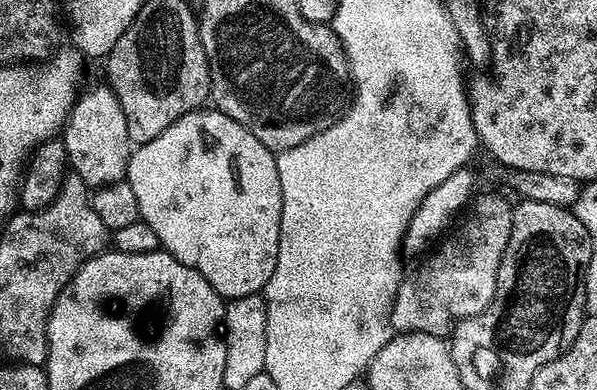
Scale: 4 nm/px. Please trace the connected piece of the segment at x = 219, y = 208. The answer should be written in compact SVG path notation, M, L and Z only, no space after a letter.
M201 109L186 113L178 117L174 125L162 129L162 133L154 137L154 141L141 143L133 150L128 162L126 182L130 185L130 189L134 189L134 197L138 197L140 218L146 225L150 225L150 229L154 229L154 233L158 233L161 248L171 253L178 261L182 261L182 265L190 265L190 269L202 273L202 277L206 277L206 281L214 285L216 292L225 301L263 292L265 285L270 281L270 273L274 273L274 265L278 261L278 241L282 225L282 181L278 181L276 155L266 145L262 145L262 141L258 141L258 137L254 137L254 133L246 129L246 125L238 125L234 117L226 117L226 113L215 109Z

